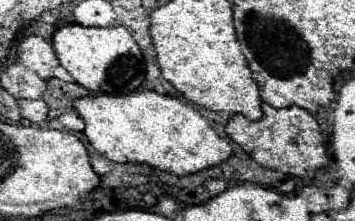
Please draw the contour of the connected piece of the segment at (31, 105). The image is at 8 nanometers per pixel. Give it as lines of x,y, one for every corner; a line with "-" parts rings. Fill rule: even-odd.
21,98
19,100
19,108
21,108
21,116
25,116
33,124
39,124
49,112
49,106
41,98
37,98
37,100

